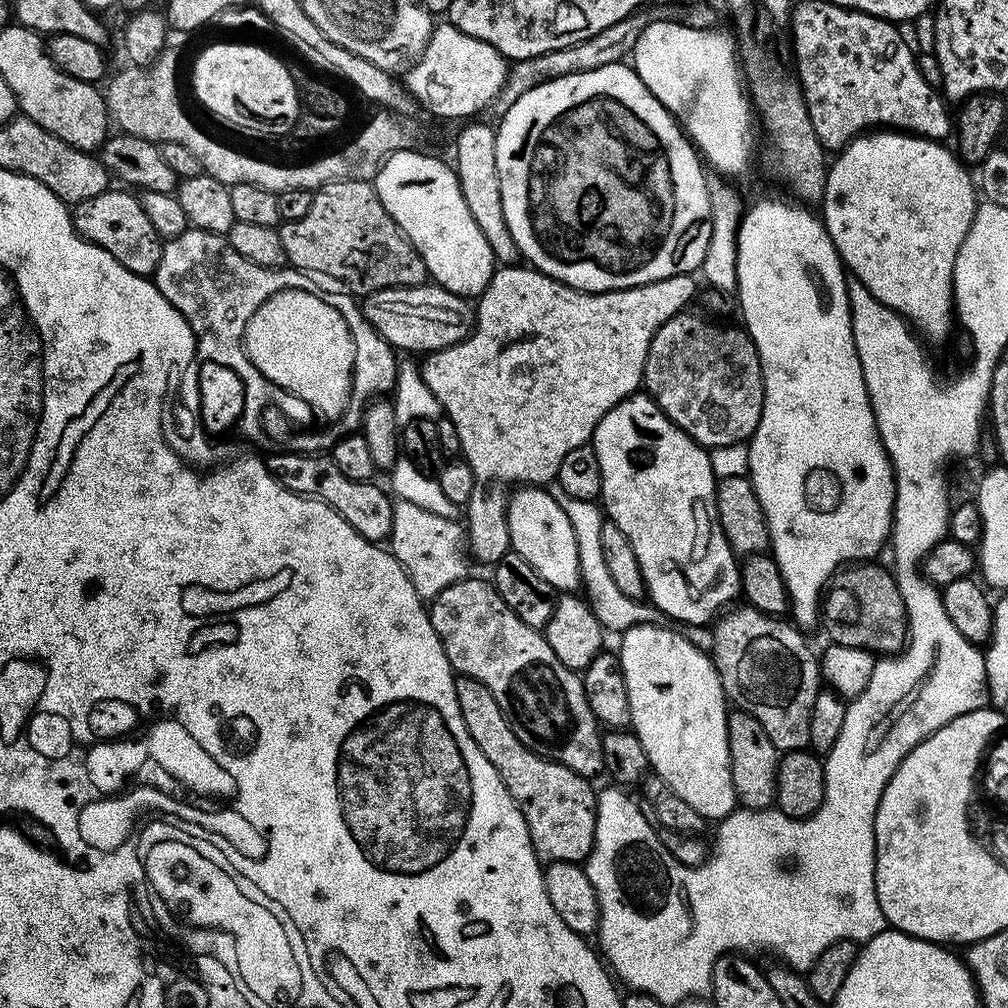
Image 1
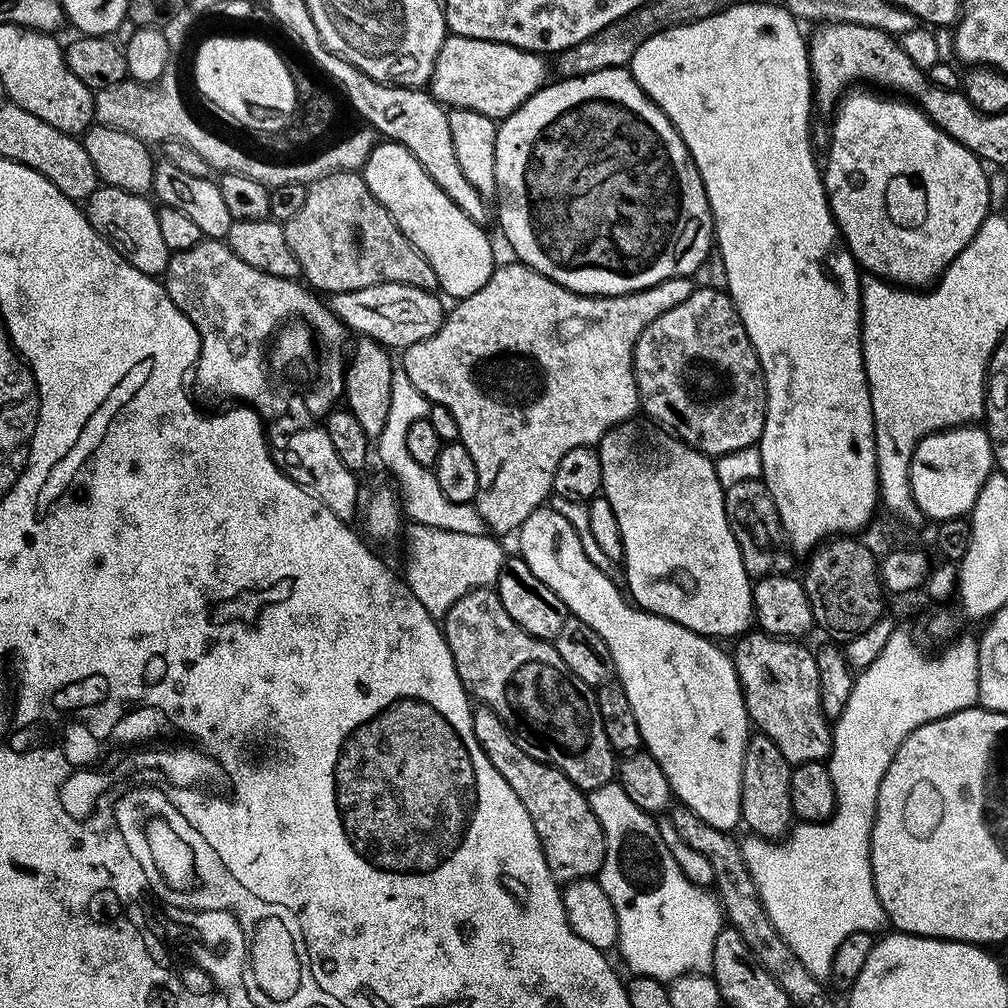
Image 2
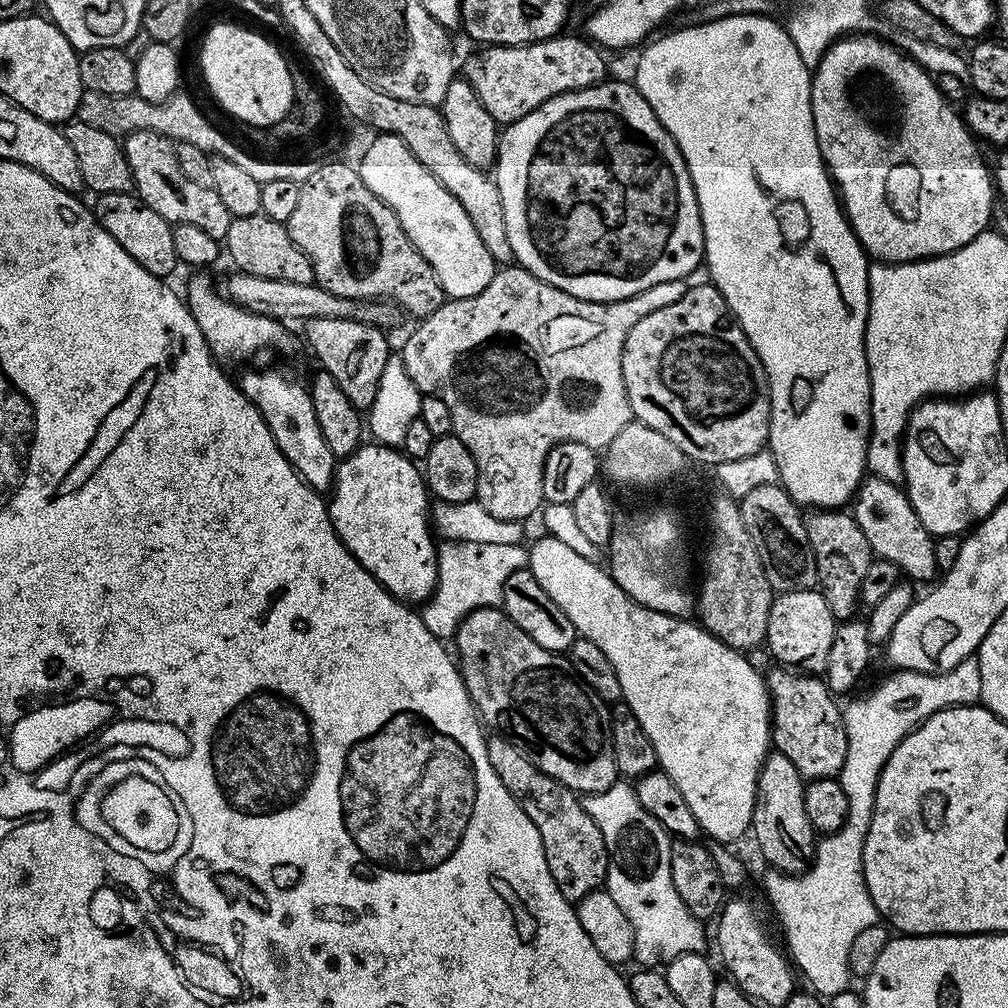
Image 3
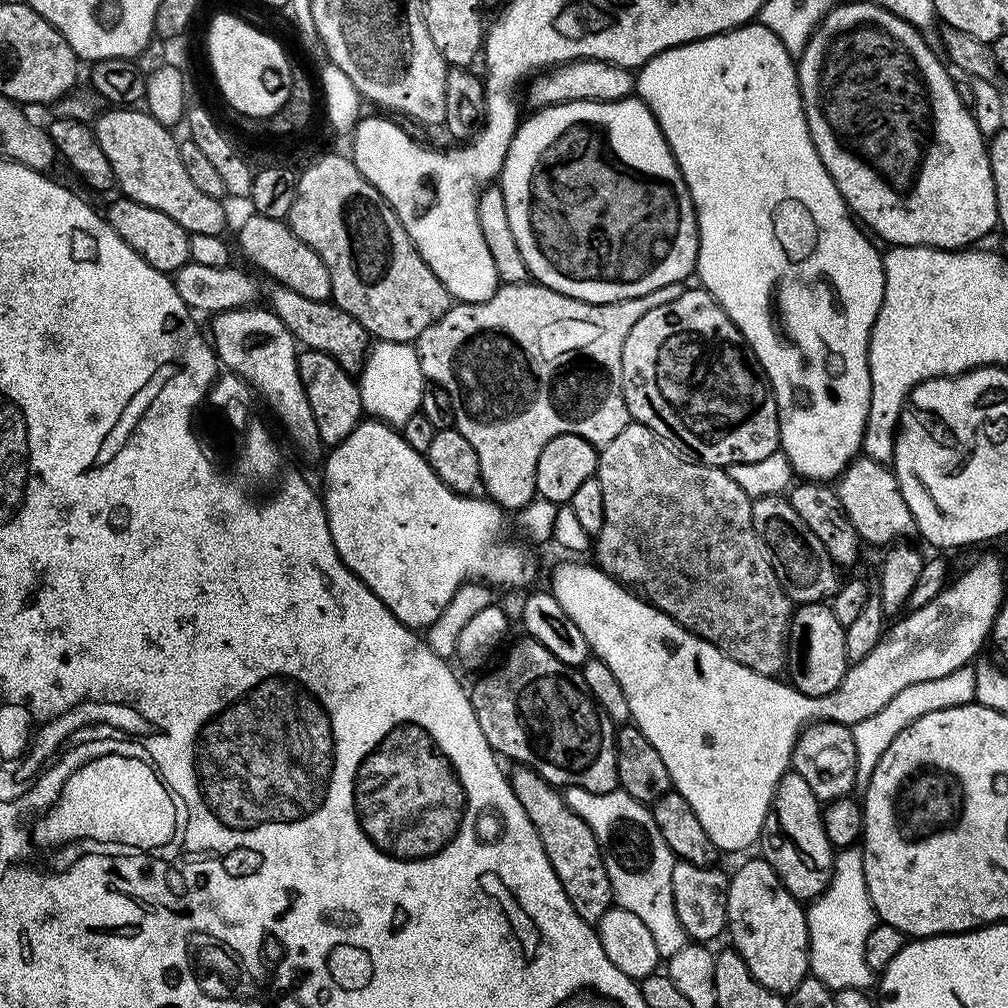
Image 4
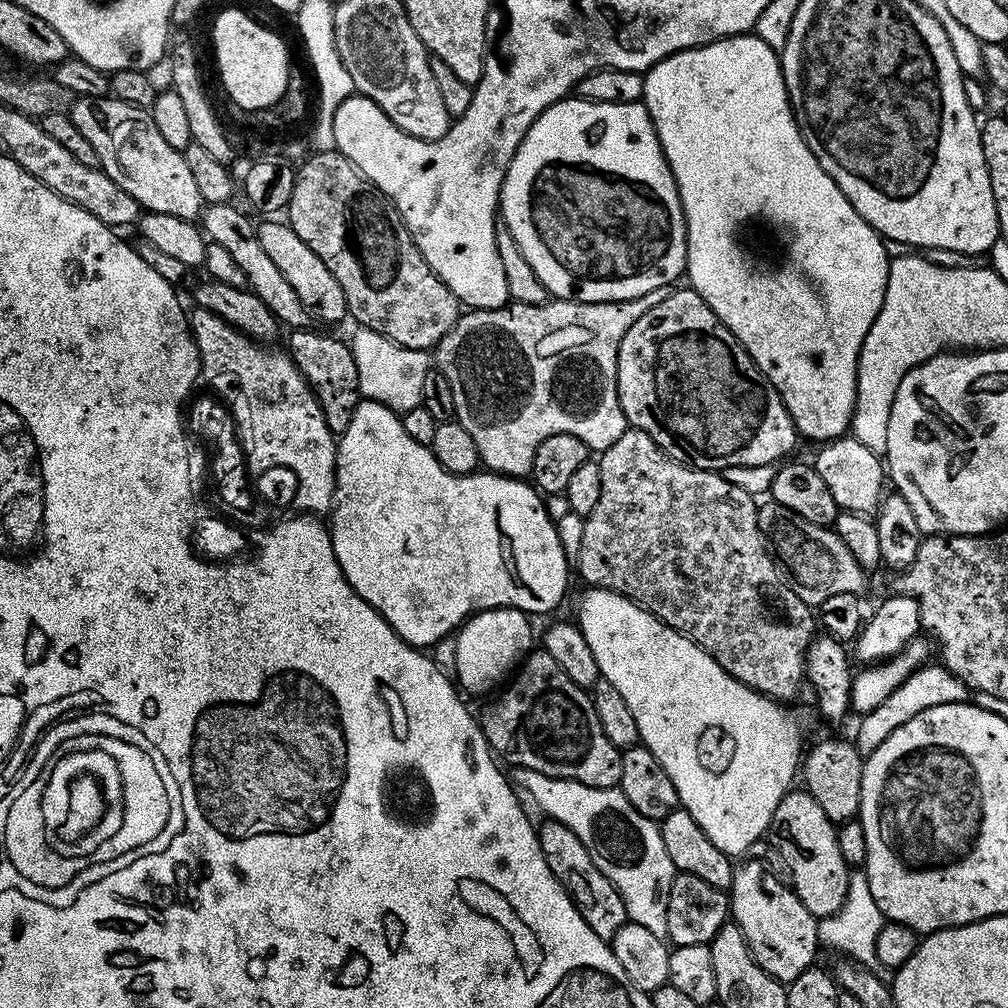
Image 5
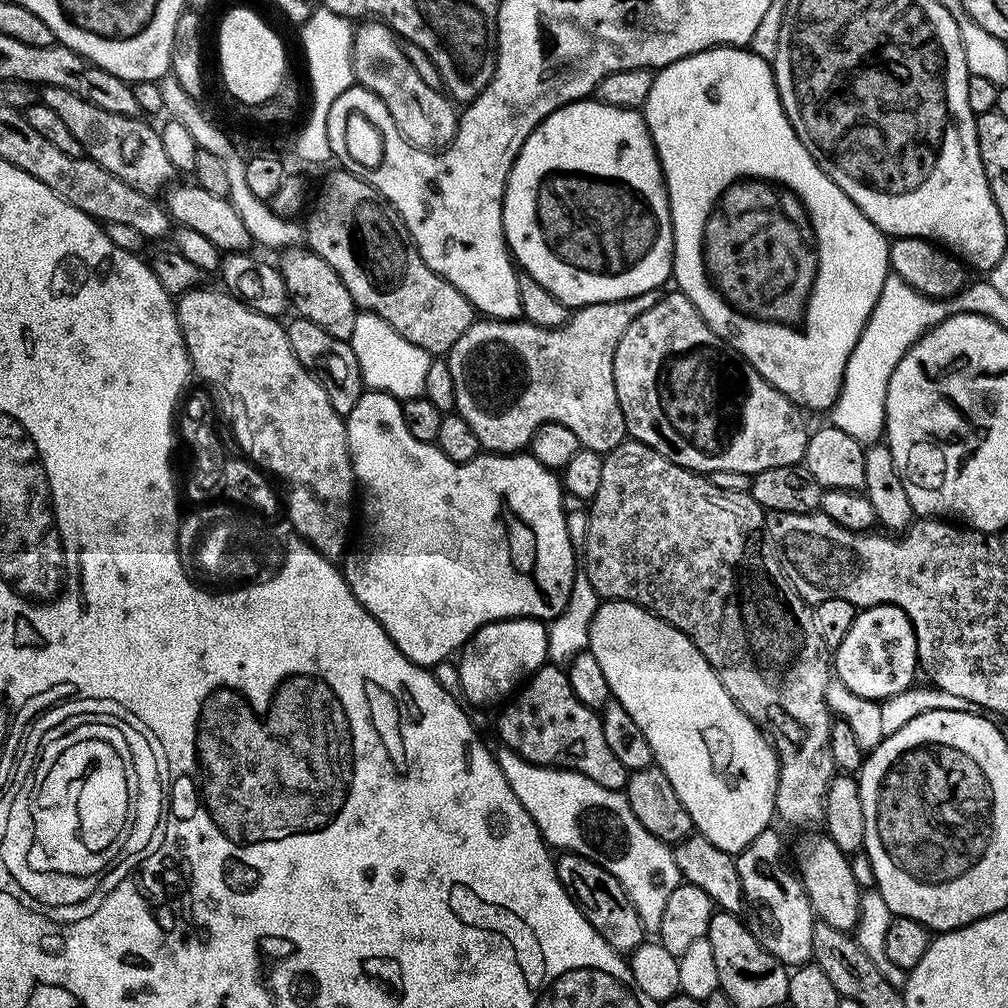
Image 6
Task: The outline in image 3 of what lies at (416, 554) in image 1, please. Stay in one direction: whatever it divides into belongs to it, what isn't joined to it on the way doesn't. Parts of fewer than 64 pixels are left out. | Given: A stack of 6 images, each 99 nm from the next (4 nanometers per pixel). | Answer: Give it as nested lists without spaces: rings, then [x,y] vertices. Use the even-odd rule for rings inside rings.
[[[443,541],[436,548],[436,588],[423,601],[419,609],[426,630],[442,642],[453,639],[458,626],[479,608],[494,608],[503,605],[504,587],[514,570],[528,567],[528,548],[523,543],[498,545],[497,543]]]

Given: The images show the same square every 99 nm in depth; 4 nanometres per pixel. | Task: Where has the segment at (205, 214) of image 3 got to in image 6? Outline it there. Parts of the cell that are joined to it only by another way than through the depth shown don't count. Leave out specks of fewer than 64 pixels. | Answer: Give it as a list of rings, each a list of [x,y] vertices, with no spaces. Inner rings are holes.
[[[45,87],[42,103],[62,117],[70,134],[82,142],[84,154],[89,160],[110,170],[110,174],[122,178],[126,186],[134,186],[134,190],[139,192],[156,194],[159,193],[159,188],[167,189],[173,183],[177,170],[166,155],[166,149],[162,147],[159,131],[155,127],[152,129],[147,124],[147,119],[107,112],[94,102],[60,88]]]

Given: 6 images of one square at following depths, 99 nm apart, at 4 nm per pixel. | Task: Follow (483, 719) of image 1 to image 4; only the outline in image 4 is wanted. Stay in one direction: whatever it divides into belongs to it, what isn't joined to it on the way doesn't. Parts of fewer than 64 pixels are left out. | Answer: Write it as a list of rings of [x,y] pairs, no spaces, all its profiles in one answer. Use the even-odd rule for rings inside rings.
[[[516,766],[513,769],[510,779],[514,794],[518,802],[522,802],[522,810],[526,810],[530,822],[534,822],[534,830],[538,830],[546,858],[550,858],[550,866],[554,866],[554,874],[558,874],[558,882],[562,882],[562,890],[566,890],[570,906],[574,906],[578,918],[596,926],[609,908],[613,907],[614,897],[604,865],[604,853],[594,838],[594,830],[590,830],[590,826],[586,826],[586,822],[582,822],[582,818],[570,810],[564,801],[563,791],[557,785],[546,783],[533,768]]]

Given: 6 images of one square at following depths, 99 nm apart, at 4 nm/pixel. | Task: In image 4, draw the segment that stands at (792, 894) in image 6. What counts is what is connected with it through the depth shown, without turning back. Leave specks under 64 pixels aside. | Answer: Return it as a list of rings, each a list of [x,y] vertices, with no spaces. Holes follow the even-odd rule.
[[[748,860],[728,881],[728,926],[731,947],[746,962],[750,974],[766,990],[788,997],[810,975],[806,908],[786,890],[767,860]]]

